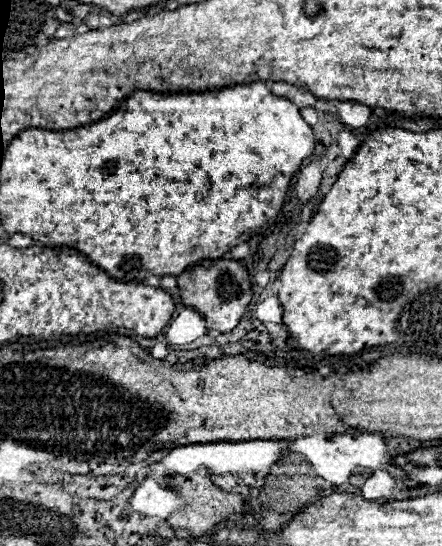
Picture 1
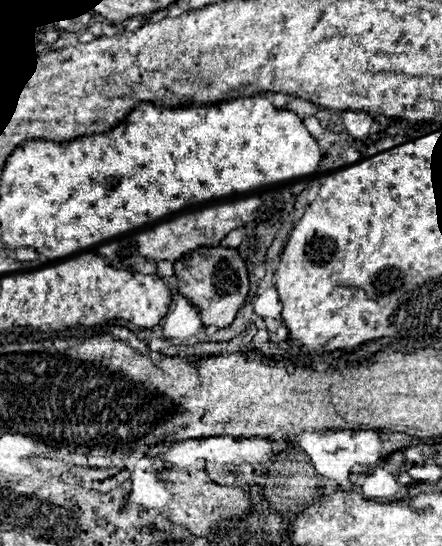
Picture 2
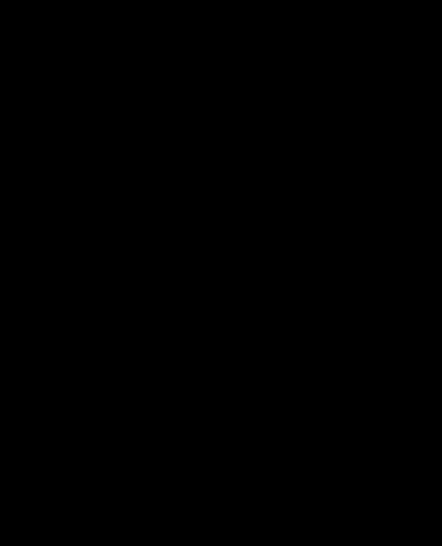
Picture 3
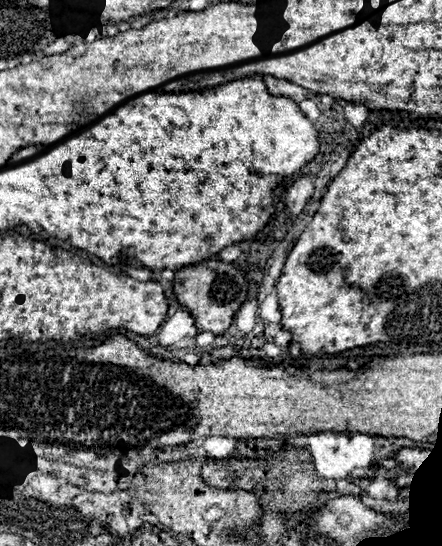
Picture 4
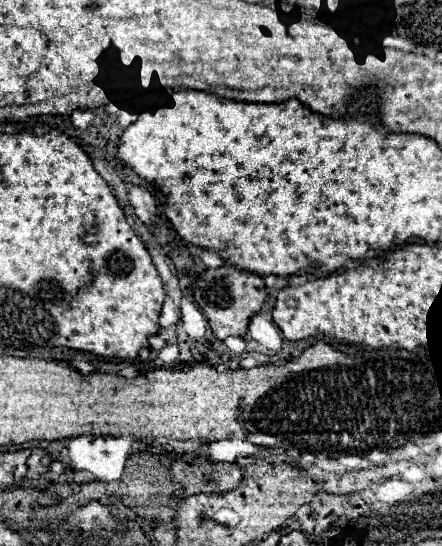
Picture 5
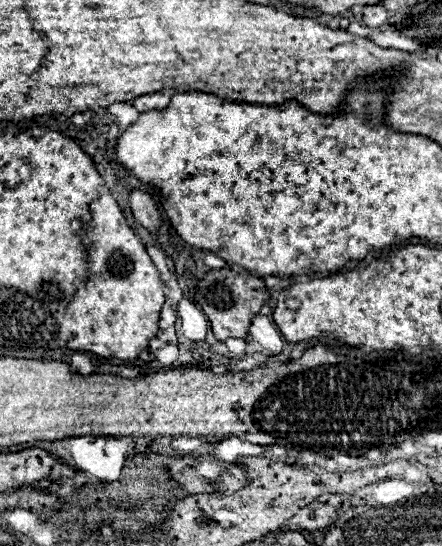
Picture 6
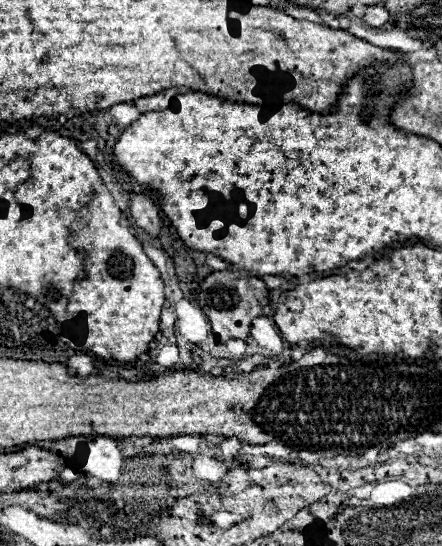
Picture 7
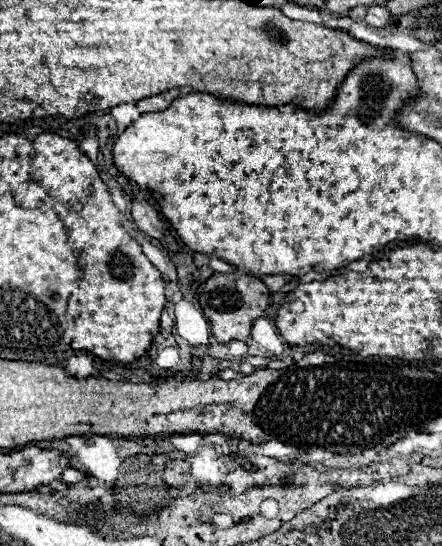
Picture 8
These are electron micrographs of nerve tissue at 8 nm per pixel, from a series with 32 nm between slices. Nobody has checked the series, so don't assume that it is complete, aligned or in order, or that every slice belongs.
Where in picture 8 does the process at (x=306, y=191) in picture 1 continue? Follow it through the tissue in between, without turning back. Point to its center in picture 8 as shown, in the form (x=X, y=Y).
(x=145, y=217)

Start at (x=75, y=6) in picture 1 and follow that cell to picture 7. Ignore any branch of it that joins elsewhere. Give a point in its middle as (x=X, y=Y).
(x=374, y=16)

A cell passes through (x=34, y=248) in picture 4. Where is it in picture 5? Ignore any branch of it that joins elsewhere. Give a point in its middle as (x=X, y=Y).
(x=394, y=302)

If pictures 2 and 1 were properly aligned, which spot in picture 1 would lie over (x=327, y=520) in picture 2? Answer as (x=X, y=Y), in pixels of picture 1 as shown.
(x=328, y=523)

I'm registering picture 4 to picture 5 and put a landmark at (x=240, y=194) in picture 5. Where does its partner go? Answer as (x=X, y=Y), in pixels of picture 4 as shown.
(x=198, y=187)

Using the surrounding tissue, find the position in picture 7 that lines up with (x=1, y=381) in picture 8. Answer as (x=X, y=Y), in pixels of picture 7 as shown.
(x=1, y=381)

